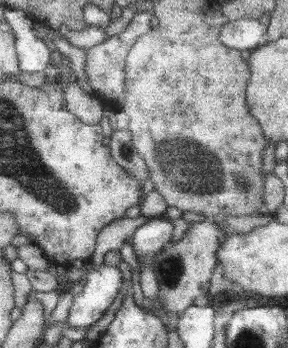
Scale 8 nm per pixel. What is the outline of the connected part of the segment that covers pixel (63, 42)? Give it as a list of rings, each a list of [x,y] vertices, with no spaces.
[[[37,21],[35,22],[35,30],[40,34],[45,34],[52,41],[58,51],[64,56],[68,57],[71,60],[71,65],[68,66],[76,74],[78,78],[78,85],[84,90],[89,90],[89,93],[92,96],[95,96],[94,90],[90,85],[89,79],[86,76],[86,50],[78,48],[65,39],[60,34],[56,34],[54,29],[51,29],[49,26]]]

